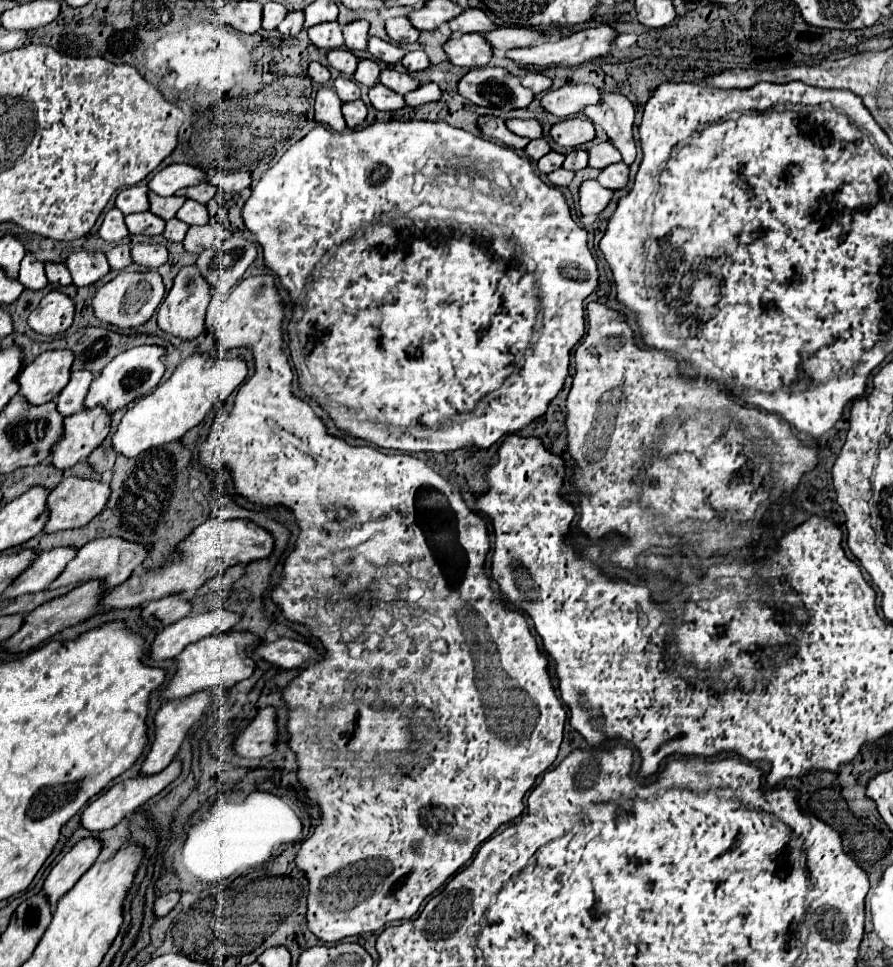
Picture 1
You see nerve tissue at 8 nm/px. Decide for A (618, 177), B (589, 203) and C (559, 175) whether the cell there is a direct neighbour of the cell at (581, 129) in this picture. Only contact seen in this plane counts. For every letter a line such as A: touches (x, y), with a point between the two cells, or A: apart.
A: apart
B: apart
C: apart

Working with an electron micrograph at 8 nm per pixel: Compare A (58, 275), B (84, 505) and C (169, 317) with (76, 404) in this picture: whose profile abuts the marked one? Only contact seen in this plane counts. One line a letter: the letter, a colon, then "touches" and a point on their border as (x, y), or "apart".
A: apart
B: apart
C: apart

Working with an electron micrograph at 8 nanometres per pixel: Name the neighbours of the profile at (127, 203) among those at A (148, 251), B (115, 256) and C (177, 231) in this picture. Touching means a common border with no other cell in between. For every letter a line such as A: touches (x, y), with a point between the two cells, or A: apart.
A: apart
B: apart
C: apart

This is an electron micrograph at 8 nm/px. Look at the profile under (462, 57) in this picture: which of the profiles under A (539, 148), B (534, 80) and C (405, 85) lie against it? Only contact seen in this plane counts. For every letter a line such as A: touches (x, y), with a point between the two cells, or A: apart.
A: apart
B: apart
C: apart

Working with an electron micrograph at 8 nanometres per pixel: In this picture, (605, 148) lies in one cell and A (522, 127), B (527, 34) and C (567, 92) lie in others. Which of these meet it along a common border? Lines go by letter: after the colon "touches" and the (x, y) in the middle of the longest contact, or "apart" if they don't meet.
A: apart
B: apart
C: apart

